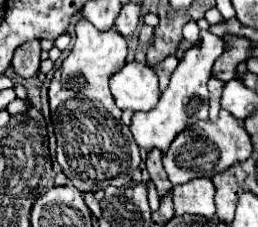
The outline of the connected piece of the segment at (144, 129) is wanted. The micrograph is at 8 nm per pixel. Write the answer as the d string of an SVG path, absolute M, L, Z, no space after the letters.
M201 31L199 43L189 47L177 69L171 75L171 83L169 87L161 93L159 103L151 109L151 111L137 111L133 113L133 121L131 121L131 133L135 143L149 151L151 147L157 147L161 151L167 151L171 141L175 139L177 133L181 133L185 127L197 123L197 121L205 121L209 119L209 91L207 91L207 81L211 77L211 67L215 63L215 59L223 53L223 39L213 35L211 31Z

